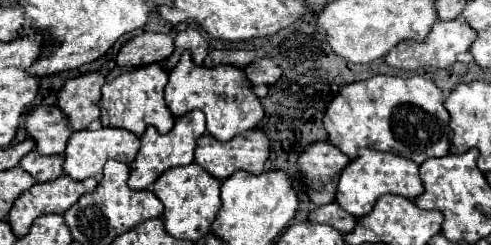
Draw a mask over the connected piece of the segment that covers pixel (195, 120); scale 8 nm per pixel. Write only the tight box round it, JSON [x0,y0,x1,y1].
[128,111,206,191]

